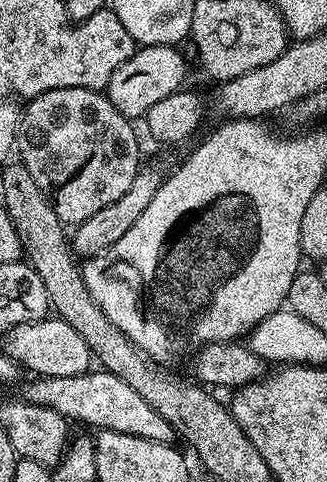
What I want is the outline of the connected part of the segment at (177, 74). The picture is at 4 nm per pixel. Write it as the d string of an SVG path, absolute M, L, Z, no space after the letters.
M144 46L136 49L133 56L129 56L129 60L125 60L125 64L121 64L121 68L117 68L117 72L113 72L113 76L107 84L105 91L107 98L117 108L117 112L121 112L132 120L142 119L149 112L149 108L153 108L153 104L157 104L157 100L165 100L165 96L175 93L184 85L183 82L187 78L187 62L183 59L182 49L174 46Z

